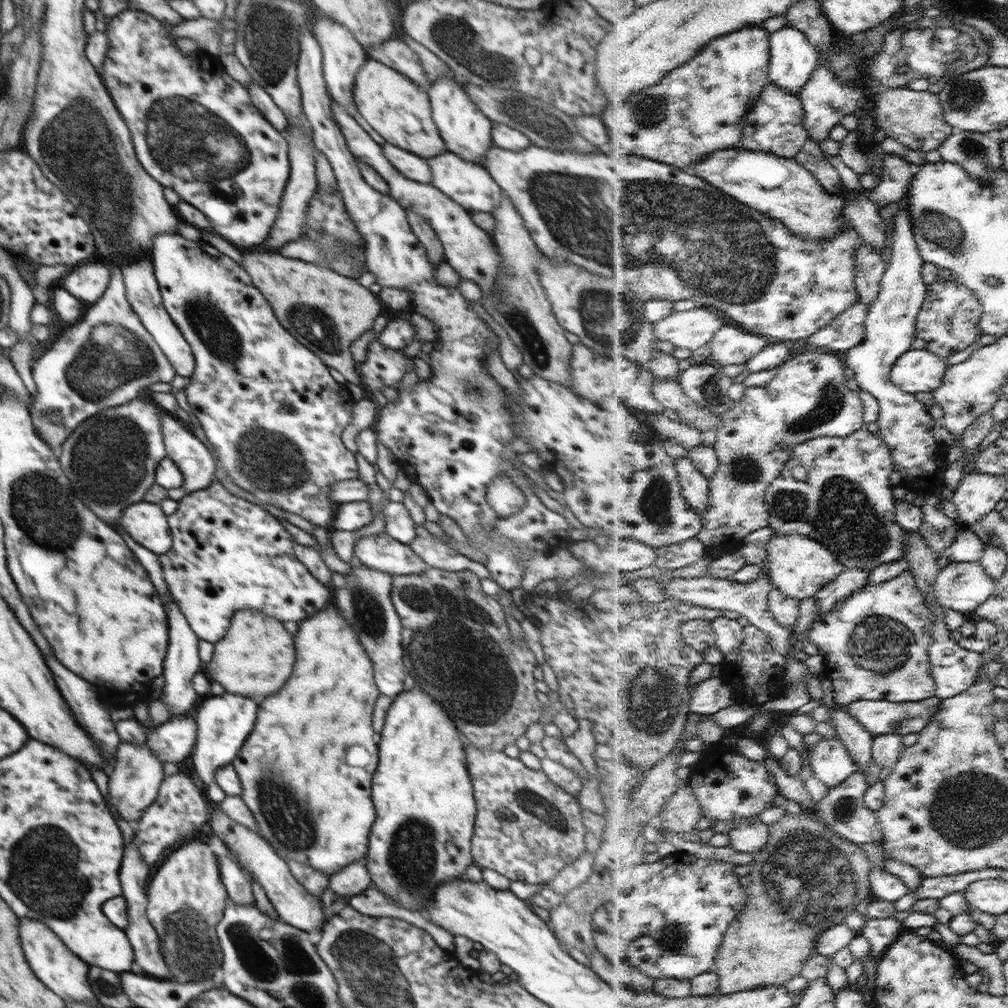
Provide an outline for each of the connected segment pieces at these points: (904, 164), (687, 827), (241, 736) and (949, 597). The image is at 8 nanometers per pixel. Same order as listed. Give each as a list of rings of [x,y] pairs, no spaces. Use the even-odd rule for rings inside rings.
[[[885,155],[883,178],[879,185],[868,190],[868,194],[880,208],[901,202],[909,194],[912,183],[922,169],[922,164],[914,164],[899,155]]]
[[[688,784],[668,801],[660,816],[666,829],[682,836],[695,833],[704,817],[699,796]]]
[[[226,691],[222,696],[208,695],[196,711],[198,725],[196,744],[191,752],[192,766],[204,783],[215,781],[216,770],[220,770],[237,758],[240,748],[255,726],[258,702],[252,698],[236,696]]]
[[[981,561],[950,562],[941,570],[936,588],[945,609],[971,615],[997,592],[997,580]]]

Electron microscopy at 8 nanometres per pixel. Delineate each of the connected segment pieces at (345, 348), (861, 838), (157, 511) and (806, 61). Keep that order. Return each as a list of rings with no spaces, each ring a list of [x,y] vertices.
[[[244,252],[242,255],[242,267],[251,277],[253,286],[260,291],[264,299],[273,308],[276,318],[282,322],[282,326],[298,340],[302,346],[306,346],[316,357],[322,360],[323,365],[330,367],[330,370],[341,372],[346,378],[347,383],[352,382],[356,386],[364,388],[361,374],[357,369],[357,362],[352,358],[350,346],[356,338],[360,338],[366,330],[372,330],[374,318],[380,316],[382,302],[370,290],[358,284],[352,278],[344,278],[332,270],[324,270],[320,266],[314,266],[311,262],[302,260],[292,260],[282,254],[272,252]]]
[[[866,773],[854,774],[850,776],[846,782],[831,788],[829,795],[822,799],[818,805],[817,810],[821,814],[823,821],[844,837],[858,845],[872,844],[883,845],[884,843],[884,827],[880,822],[879,811],[868,808],[868,804],[864,803],[864,798],[868,794],[868,776]]]
[[[140,502],[124,509],[122,528],[144,548],[157,555],[172,548],[172,535],[167,515],[158,504]]]
[[[787,26],[771,38],[770,79],[784,90],[801,96],[821,60],[817,46],[804,31]]]

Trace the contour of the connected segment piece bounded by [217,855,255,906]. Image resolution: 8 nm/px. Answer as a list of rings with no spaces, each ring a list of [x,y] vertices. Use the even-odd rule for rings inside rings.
[[[217,855],[217,859],[221,881],[226,887],[230,900],[242,906],[255,905],[254,893],[247,873],[228,855]]]

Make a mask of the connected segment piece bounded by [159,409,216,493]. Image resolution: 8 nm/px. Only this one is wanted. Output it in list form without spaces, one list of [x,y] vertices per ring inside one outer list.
[[[164,411],[161,416],[161,431],[167,457],[171,458],[184,477],[184,490],[187,493],[206,488],[214,479],[216,463],[208,448],[186,429],[172,414]]]

